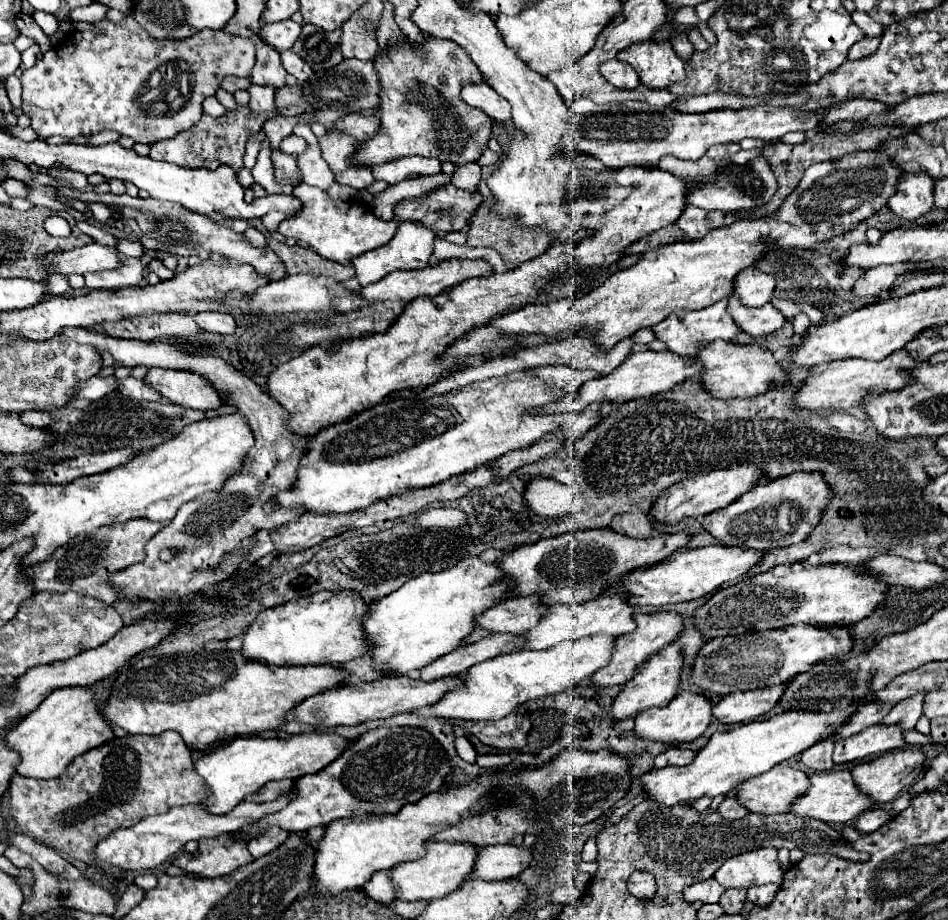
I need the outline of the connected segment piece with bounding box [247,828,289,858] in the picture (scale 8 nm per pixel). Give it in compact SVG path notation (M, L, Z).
M271 828L269 832L261 834L259 838L249 840L247 848L249 848L249 852L251 852L253 858L261 858L261 856L269 854L271 850L275 850L277 846L281 846L281 838L287 838L287 836L289 834L287 832L281 832L279 828Z

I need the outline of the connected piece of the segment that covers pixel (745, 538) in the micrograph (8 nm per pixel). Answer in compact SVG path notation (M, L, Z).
M789 474L765 484L755 484L753 490L739 496L733 504L707 514L701 526L723 546L767 552L797 544L817 526L819 512L829 504L831 490L821 474Z

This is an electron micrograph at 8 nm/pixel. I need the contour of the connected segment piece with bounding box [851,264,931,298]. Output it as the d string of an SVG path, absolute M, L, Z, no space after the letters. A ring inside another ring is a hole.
M895 264L895 266L877 266L867 270L851 288L851 294L855 298L867 298L867 296L881 296L889 290L889 286L895 282L899 274L905 272L905 268L931 268L931 264Z

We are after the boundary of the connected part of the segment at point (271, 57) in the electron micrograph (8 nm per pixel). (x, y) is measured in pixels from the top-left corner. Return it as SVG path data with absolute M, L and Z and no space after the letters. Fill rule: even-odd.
M259 44L257 48L257 62L253 66L253 70L247 76L253 84L261 84L261 86L271 86L275 90L285 88L287 82L287 72L281 64L281 58L277 52L273 52L273 48L265 48L265 44Z

